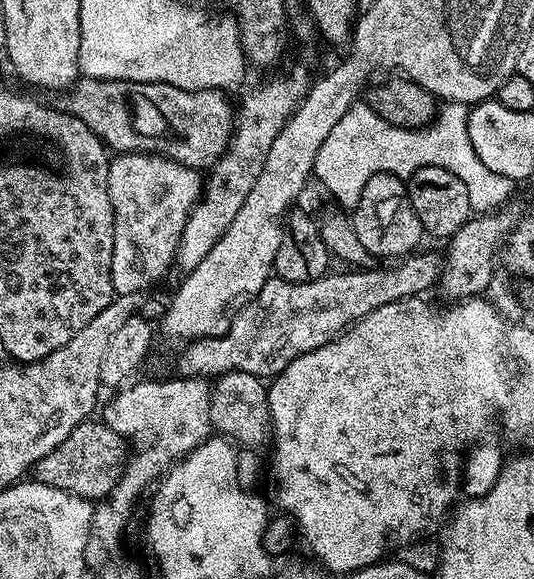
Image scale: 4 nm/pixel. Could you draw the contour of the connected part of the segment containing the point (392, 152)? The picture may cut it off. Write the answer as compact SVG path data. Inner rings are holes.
M459 101L442 104L432 121L420 127L404 129L382 115L372 104L356 103L339 119L326 141L319 147L312 176L322 181L333 192L340 208L356 209L367 179L375 173L393 173L408 179L420 165L438 165L463 179L469 196L469 208L474 214L490 212L505 202L515 189L509 177L491 171L475 155L473 140L469 137L469 114Z

